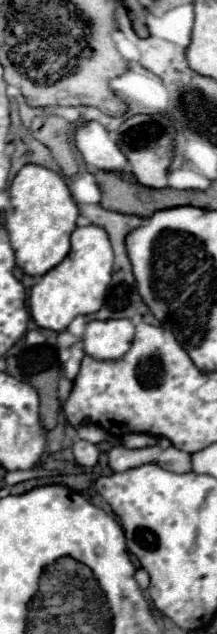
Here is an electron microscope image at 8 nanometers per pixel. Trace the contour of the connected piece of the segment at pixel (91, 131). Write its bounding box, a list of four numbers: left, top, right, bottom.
[74,121,128,171]

